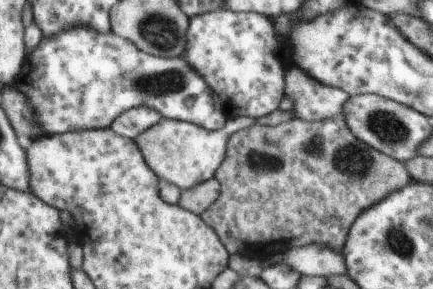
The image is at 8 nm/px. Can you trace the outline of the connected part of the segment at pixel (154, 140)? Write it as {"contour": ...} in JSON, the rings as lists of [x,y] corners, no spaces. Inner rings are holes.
{"contour":[[[254,117],[229,118],[221,130],[209,131],[202,127],[169,118],[161,118],[155,126],[139,134],[134,142],[143,159],[159,180],[175,185],[180,191],[207,182],[214,177],[226,153],[226,143],[234,131],[257,124]]]}

